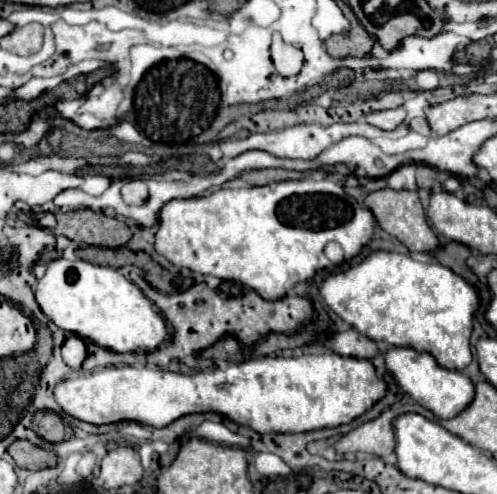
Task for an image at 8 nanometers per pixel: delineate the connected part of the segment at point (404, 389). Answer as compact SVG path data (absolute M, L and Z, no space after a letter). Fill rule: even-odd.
M389 347L385 351L385 369L397 381L401 393L409 395L421 407L433 411L439 419L451 419L459 415L473 399L473 381L459 371L443 369L429 353L417 353L411 347Z

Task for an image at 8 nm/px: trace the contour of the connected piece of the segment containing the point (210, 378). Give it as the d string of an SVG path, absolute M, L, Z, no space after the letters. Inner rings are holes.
M323 353L323 355L301 355L301 357L251 355L244 360L248 361L233 363L227 369L215 369L213 373L197 371L193 375L183 375L173 371L163 373L147 367L137 369L131 365L105 367L89 375L79 375L75 379L61 381L55 387L55 399L67 415L93 425L137 421L151 427L167 427L175 419L189 413L219 413L239 425L251 427L257 433L305 433L313 429L351 423L355 417L363 415L375 401L379 401L387 393L385 381L375 375L375 367L367 359ZM219 383L223 383L221 389L217 387Z

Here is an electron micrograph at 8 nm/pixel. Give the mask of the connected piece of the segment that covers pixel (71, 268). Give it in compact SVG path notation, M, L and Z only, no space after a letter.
M53 259L37 283L35 299L45 317L59 329L71 331L109 351L155 351L171 339L171 329L153 303L113 267L93 265L83 259Z

